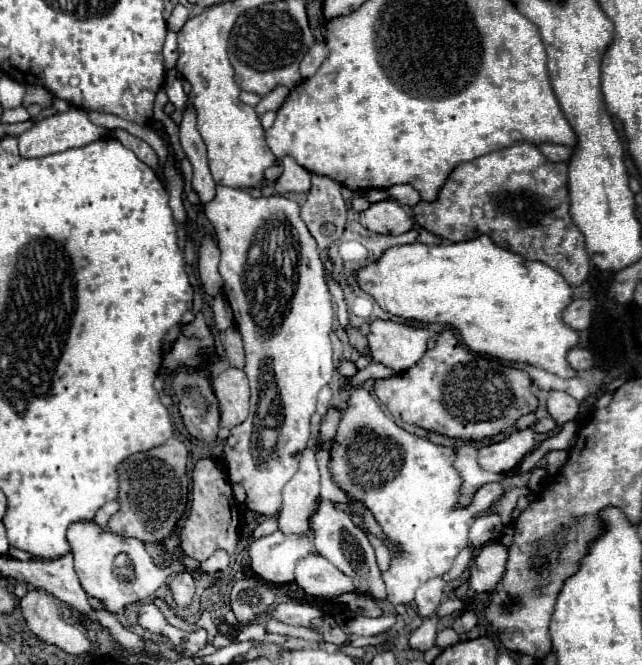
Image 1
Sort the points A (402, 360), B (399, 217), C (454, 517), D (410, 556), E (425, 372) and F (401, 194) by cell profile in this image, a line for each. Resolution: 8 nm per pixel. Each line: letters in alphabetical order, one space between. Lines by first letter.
A
B
C D
E
F

